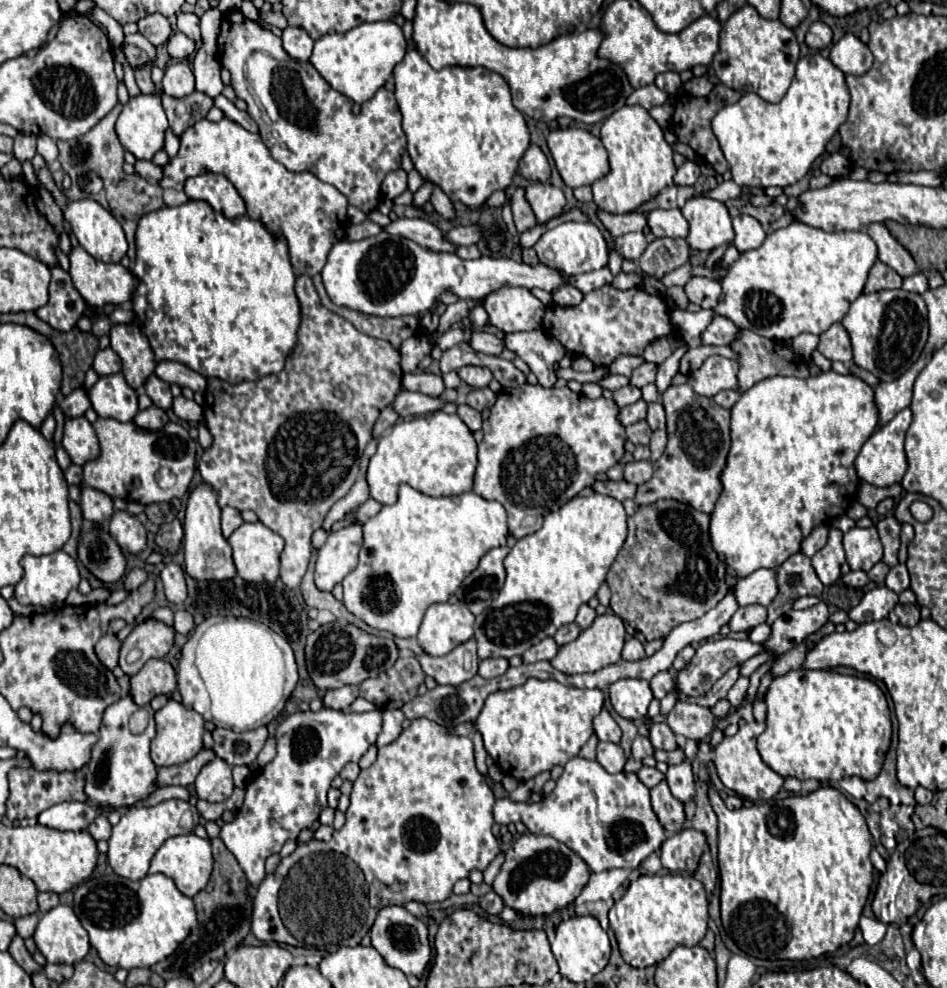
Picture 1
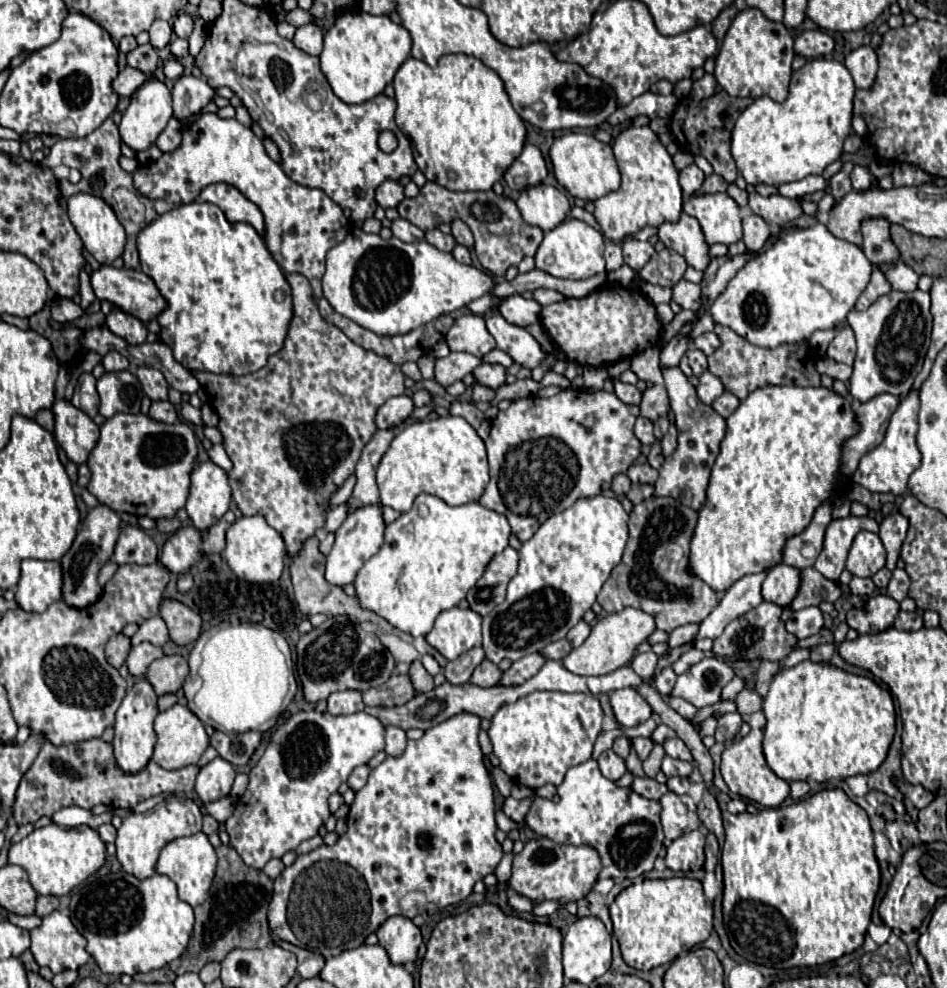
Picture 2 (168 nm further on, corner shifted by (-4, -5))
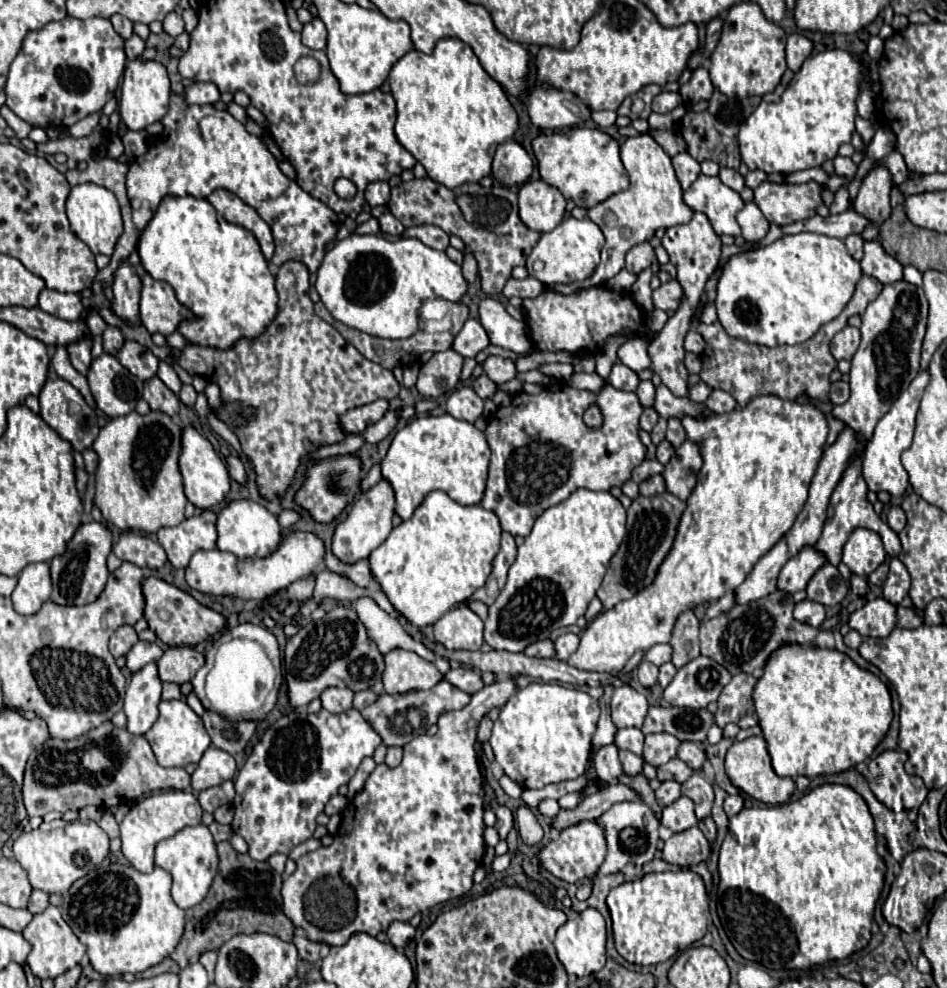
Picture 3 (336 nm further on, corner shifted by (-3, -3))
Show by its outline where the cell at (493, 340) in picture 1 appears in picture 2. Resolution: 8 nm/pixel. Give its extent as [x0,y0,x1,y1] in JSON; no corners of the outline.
[447,315,495,357]

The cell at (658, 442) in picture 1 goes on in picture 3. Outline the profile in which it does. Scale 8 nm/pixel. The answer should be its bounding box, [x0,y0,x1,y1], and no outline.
[666,419,686,447]

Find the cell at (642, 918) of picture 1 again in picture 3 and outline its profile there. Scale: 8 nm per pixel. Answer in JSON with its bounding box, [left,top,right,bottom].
[608,869,708,965]

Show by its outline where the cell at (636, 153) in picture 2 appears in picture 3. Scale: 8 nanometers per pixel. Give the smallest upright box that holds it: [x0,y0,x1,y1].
[548,135,692,295]

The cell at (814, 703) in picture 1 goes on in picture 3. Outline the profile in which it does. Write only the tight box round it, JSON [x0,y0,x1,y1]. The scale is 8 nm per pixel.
[754,645,892,777]

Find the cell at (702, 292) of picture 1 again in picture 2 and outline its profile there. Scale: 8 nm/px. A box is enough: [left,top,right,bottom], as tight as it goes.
[673,279,703,311]

